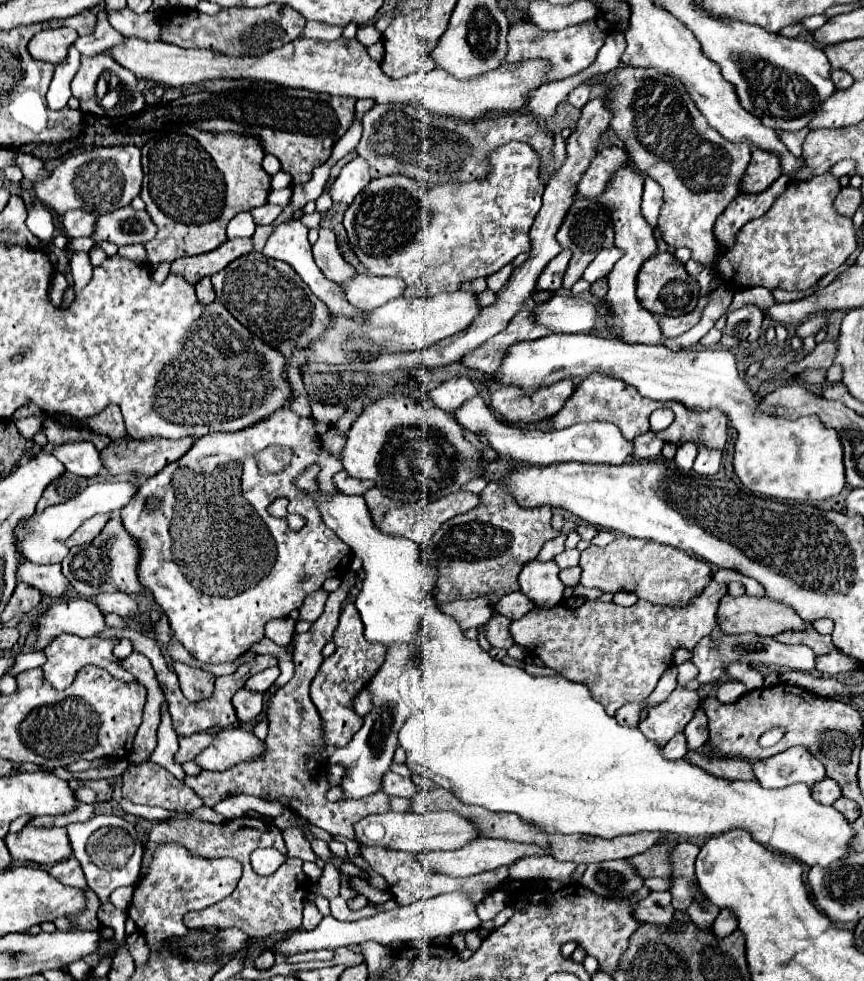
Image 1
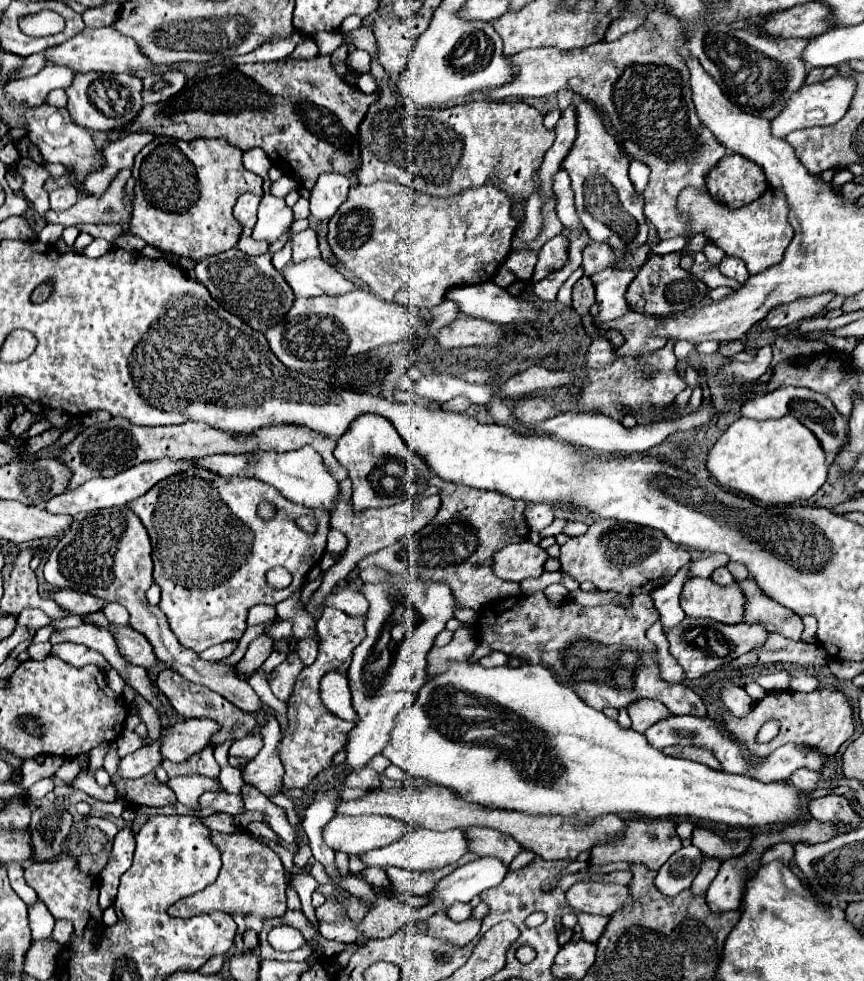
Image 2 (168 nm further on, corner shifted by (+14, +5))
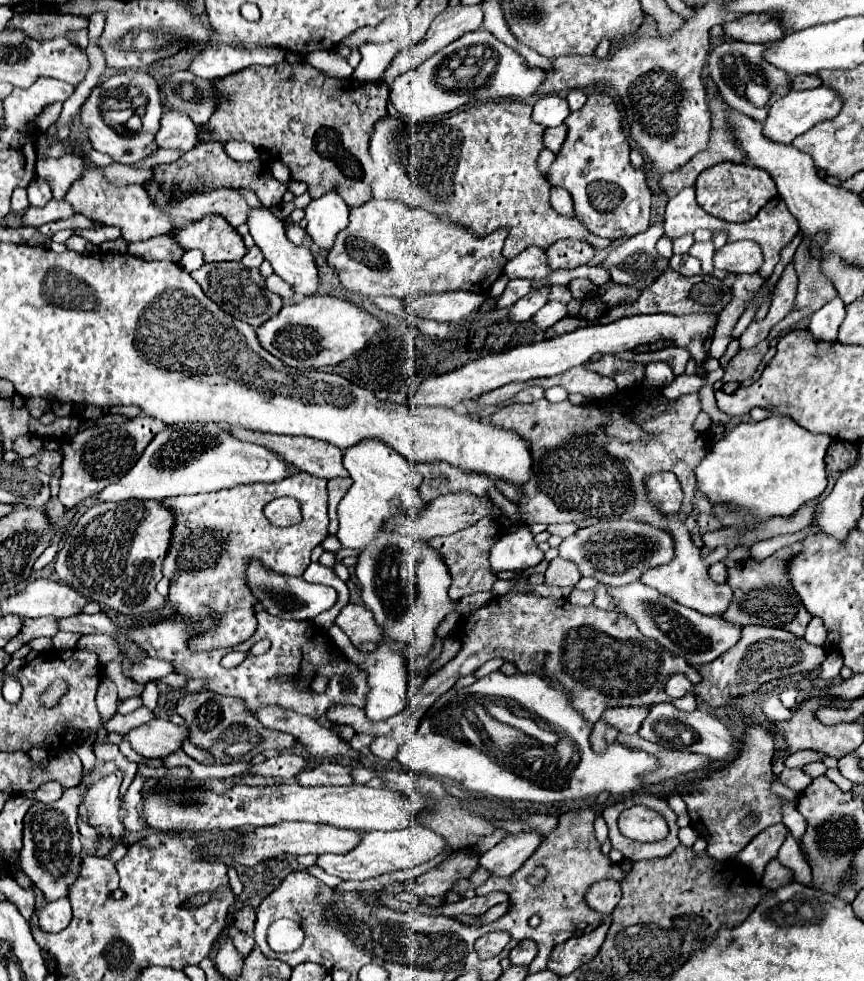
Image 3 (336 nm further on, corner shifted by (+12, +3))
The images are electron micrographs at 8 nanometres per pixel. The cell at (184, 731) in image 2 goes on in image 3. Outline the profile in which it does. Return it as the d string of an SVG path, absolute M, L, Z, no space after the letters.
M156 718L130 730L126 738L140 756L166 758L182 748L182 744L190 738L190 728Z

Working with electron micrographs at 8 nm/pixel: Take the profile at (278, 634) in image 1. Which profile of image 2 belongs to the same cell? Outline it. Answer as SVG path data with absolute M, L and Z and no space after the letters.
M258 604L250 610L248 614L248 626L256 626L262 622L272 622L276 618L276 610L274 606L266 606L266 604Z

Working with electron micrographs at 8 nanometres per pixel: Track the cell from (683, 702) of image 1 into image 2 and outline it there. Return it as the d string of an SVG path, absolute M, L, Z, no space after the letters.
M636 700L628 706L632 730L636 732L644 732L648 726L660 722L660 718L666 718L668 714L670 714L668 708L656 700Z

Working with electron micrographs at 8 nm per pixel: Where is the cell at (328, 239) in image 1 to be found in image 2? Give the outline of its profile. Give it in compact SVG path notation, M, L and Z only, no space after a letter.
M308 228L308 232L292 234L292 260L302 262L304 258L320 258L316 232Z

